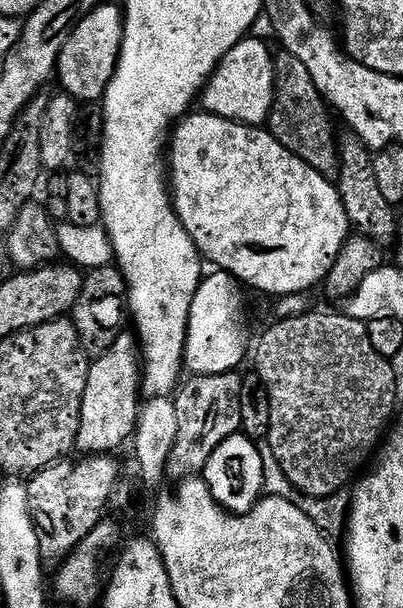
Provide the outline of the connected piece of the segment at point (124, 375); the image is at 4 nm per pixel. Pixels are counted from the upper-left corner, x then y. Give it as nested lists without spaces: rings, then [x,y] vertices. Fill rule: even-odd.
[[[121,334],[99,356],[94,357],[89,378],[85,382],[85,394],[81,402],[81,418],[79,419],[79,433],[75,439],[75,448],[83,454],[111,454],[123,443],[132,439],[139,423],[141,411],[141,352],[137,347],[134,335]]]

